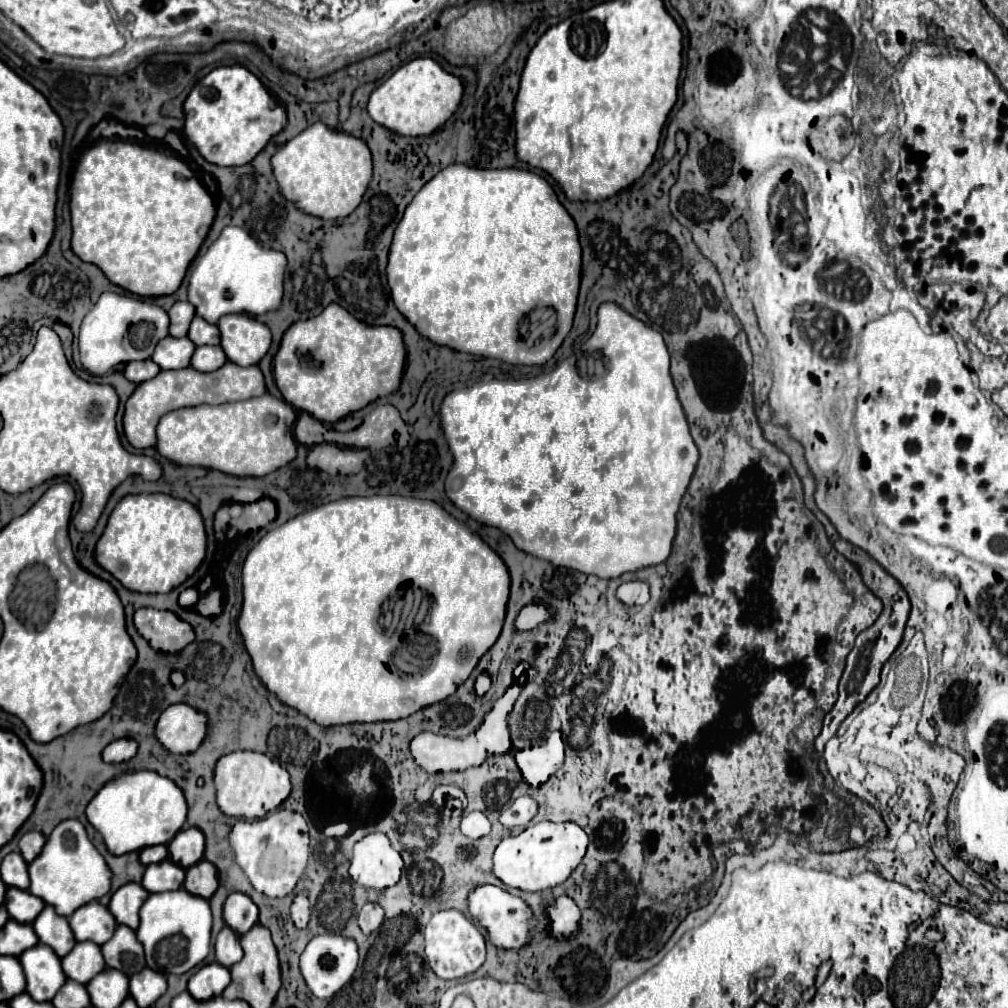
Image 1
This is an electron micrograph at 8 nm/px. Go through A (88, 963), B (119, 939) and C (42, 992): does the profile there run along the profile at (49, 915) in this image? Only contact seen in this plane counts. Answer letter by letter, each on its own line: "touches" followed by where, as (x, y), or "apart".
A: touches (70, 951)
B: apart
C: touches (51, 949)

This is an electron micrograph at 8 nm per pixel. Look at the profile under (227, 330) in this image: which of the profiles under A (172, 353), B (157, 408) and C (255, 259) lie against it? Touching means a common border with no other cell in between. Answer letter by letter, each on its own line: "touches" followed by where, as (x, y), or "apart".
A: apart
B: touches (242, 365)
C: touches (236, 313)

